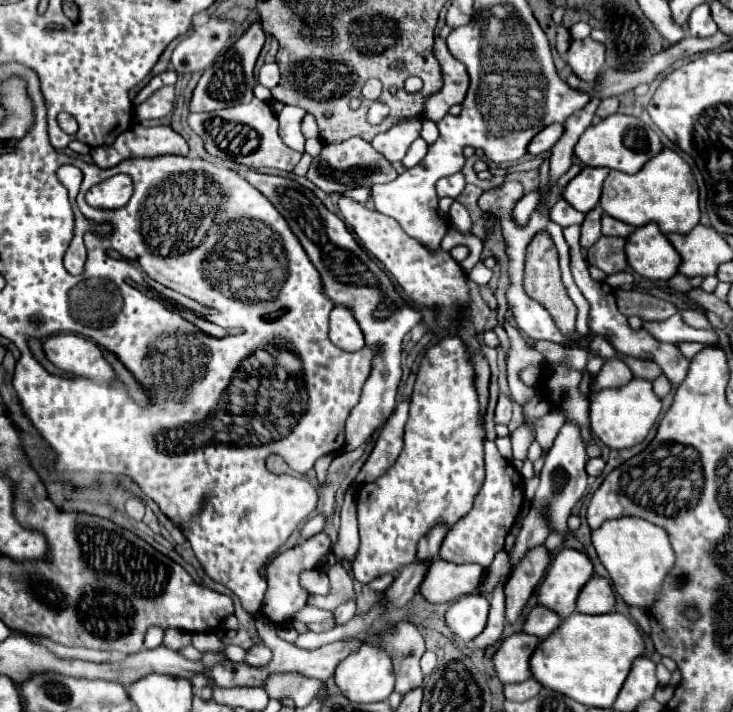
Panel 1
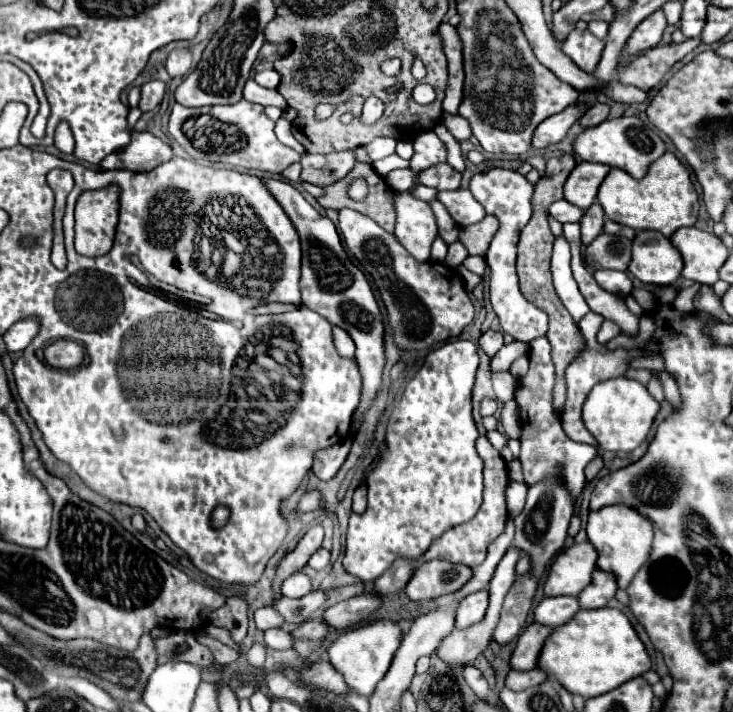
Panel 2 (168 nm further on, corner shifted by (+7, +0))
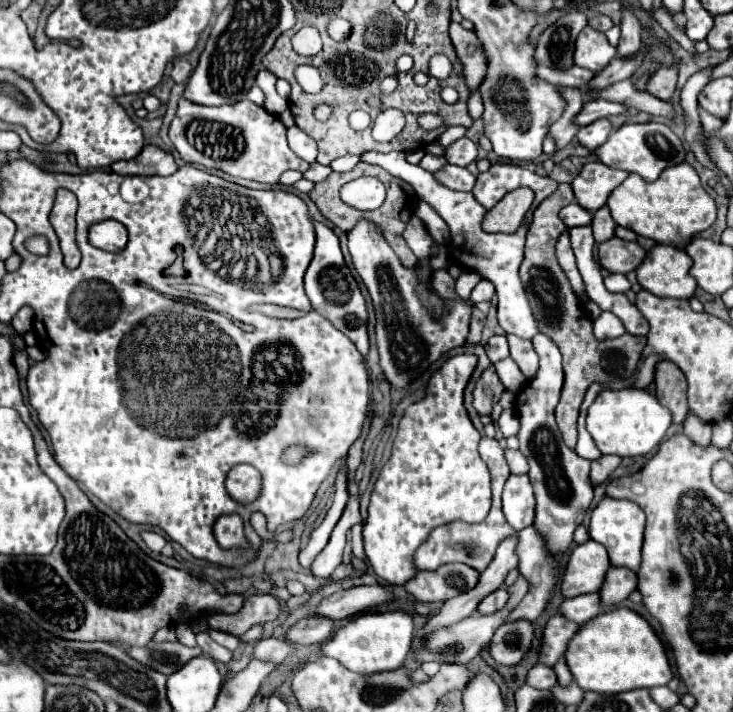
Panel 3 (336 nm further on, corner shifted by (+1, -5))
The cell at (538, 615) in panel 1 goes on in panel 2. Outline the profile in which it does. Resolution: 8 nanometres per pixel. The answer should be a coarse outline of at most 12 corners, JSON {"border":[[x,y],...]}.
{"border":[[543,598],[535,622],[557,628],[579,610],[577,598]]}

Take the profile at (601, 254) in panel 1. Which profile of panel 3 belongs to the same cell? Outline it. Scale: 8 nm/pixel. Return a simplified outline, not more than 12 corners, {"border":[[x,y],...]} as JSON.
{"border":[[613,237],[597,247],[609,273],[625,275],[645,259],[639,243]]}

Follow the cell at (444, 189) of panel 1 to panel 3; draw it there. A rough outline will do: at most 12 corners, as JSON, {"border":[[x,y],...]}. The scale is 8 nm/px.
{"border":[[443,167],[437,181],[455,191],[471,191],[475,175],[465,167]]}

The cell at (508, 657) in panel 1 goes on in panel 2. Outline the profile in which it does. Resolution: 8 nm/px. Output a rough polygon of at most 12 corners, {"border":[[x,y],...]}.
{"border":[[529,624],[511,654],[511,670],[533,670],[551,628]]}

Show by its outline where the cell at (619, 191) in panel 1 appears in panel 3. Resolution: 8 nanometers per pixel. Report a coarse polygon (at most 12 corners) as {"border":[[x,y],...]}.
{"border":[[679,163],[609,195],[617,225],[685,249],[717,219],[697,171]]}

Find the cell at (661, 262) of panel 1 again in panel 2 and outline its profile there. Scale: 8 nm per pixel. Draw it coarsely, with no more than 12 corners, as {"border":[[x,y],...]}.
{"border":[[661,232],[633,238],[629,272],[669,286],[681,254]]}

